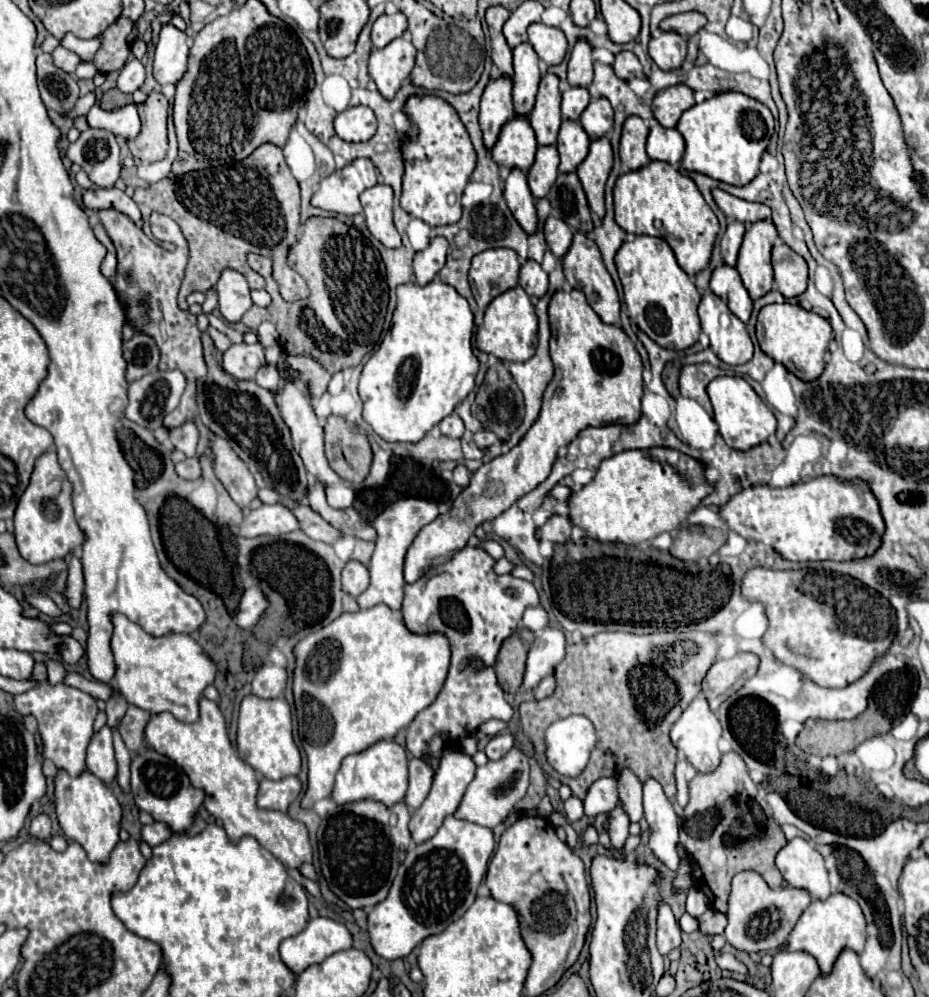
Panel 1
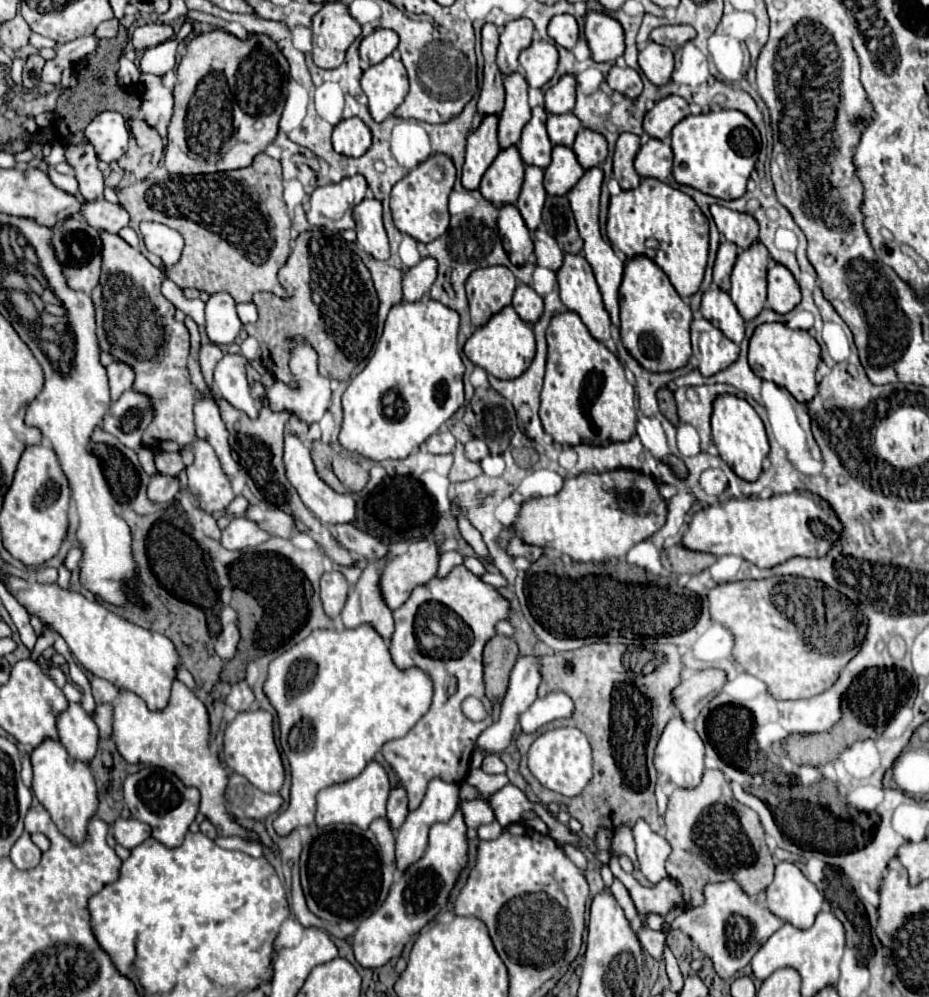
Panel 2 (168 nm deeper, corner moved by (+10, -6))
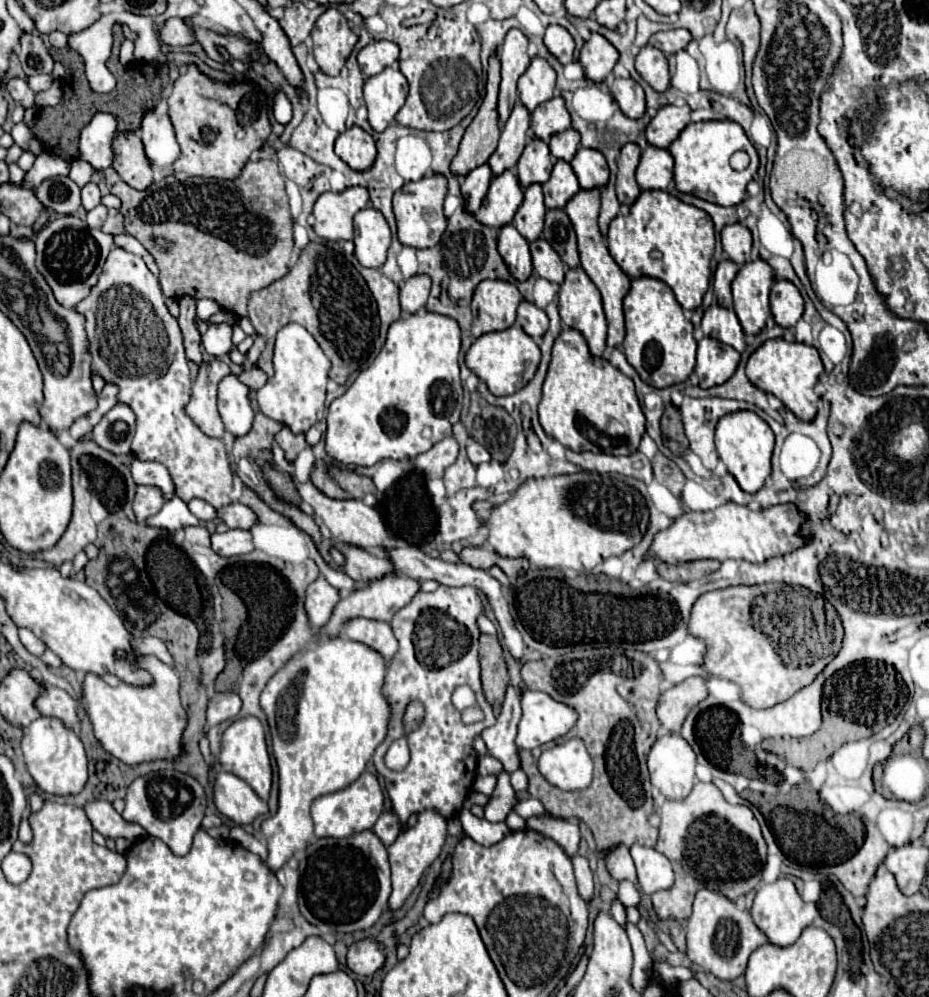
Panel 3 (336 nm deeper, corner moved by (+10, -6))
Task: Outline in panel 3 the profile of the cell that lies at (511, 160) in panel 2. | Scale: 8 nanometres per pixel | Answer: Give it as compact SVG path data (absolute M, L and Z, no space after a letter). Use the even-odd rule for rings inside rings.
M506 170L506 174L492 178L490 190L480 210L476 212L476 220L488 228L500 230L502 226L512 222L522 200L524 200L524 194L520 190L518 178L510 170Z

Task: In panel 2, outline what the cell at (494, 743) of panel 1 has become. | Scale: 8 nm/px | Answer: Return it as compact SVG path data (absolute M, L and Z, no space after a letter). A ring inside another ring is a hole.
M486 754L484 760L482 760L482 770L486 774L504 774L506 772L506 766L500 760L498 754Z

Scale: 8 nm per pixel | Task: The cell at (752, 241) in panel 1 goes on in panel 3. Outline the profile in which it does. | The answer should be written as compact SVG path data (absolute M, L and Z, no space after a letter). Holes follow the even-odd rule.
M754 260L742 266L732 282L734 312L746 334L758 334L770 316L770 286L774 274L764 260Z

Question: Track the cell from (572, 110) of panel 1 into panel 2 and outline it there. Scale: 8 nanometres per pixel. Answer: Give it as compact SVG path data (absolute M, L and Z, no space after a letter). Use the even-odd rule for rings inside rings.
M568 112L568 114L550 114L548 116L548 136L552 144L566 144L572 146L578 130L582 128L580 120Z

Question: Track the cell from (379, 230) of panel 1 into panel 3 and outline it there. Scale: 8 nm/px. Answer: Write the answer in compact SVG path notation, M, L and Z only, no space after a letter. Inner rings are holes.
M374 208L360 210L354 216L354 256L366 268L380 268L390 248L388 222Z

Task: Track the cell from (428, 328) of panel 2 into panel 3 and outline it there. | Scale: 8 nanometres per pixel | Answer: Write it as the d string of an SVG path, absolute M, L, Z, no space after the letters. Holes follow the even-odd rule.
M420 310L394 322L376 360L328 408L328 456L342 464L374 466L382 458L404 460L428 452L460 420L458 356L460 326L452 318Z

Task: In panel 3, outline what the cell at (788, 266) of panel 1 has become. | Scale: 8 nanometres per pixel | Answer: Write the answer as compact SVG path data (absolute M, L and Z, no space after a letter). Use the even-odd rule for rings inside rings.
M776 280L770 292L770 306L778 326L792 328L804 312L804 300L792 282Z

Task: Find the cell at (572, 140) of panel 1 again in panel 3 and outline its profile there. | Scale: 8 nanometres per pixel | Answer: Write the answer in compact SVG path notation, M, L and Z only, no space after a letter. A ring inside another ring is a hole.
M556 162L552 176L546 184L542 184L544 192L544 204L546 208L564 208L566 202L578 194L578 180L574 178L574 172L570 170L568 162Z

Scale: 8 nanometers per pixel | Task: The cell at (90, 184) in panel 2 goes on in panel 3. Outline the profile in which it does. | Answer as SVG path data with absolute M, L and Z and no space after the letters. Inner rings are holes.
M86 184L82 188L82 206L84 210L92 210L100 204L100 190L96 184Z

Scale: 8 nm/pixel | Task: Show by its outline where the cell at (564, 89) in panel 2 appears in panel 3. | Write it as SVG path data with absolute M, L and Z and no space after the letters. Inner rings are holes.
M556 96L550 102L544 102L534 110L532 114L532 124L530 124L530 134L540 138L542 142L548 142L554 134L560 134L570 128L570 114L564 106L564 98Z

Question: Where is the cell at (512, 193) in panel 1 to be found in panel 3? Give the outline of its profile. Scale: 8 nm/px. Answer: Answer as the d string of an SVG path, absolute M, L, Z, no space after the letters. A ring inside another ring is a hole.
M506 224L498 232L498 252L518 282L524 282L532 276L532 256L528 242L522 238L522 234L518 234L518 230L514 230L512 224Z

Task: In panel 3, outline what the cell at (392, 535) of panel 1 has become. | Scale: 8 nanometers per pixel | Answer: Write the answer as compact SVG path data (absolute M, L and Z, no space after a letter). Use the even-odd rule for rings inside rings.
M356 618L344 626L344 636L348 640L362 642L368 648L372 648L374 652L382 654L386 664L398 652L398 640L394 638L388 622L374 622L374 620L366 620L366 618Z

